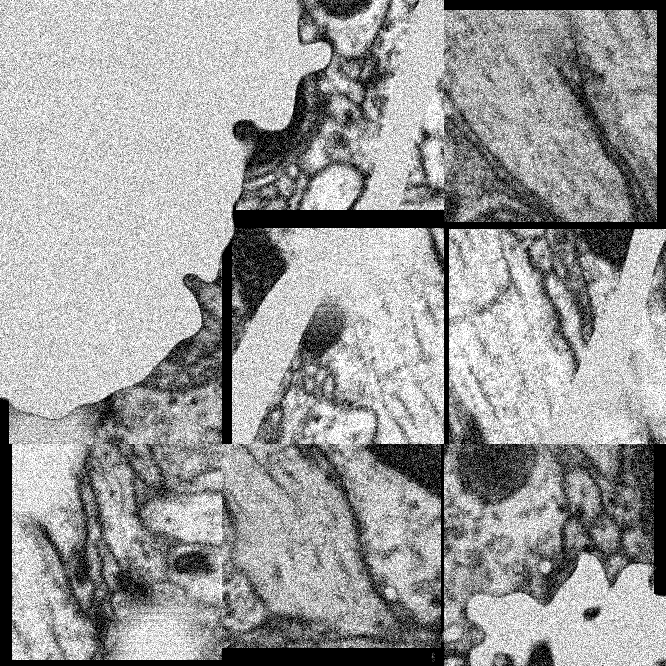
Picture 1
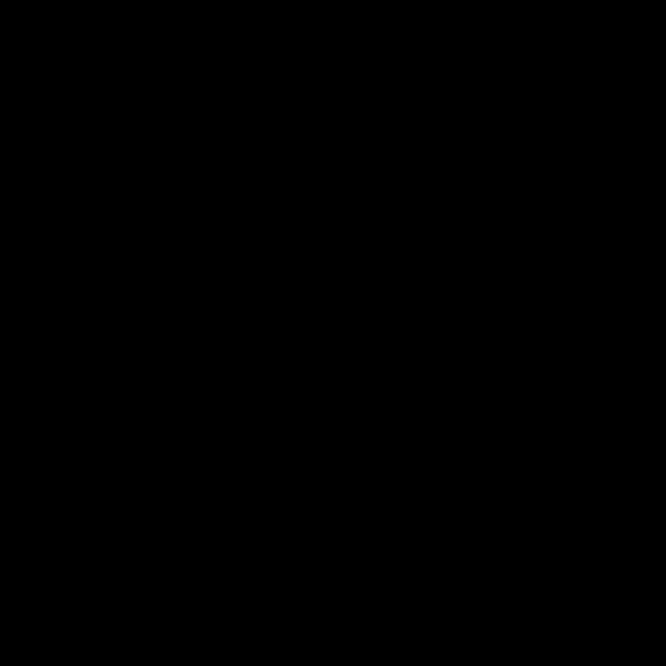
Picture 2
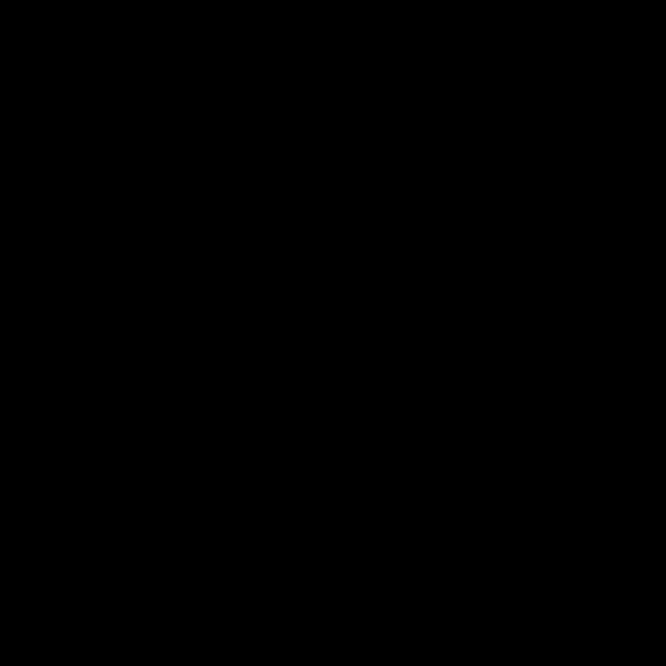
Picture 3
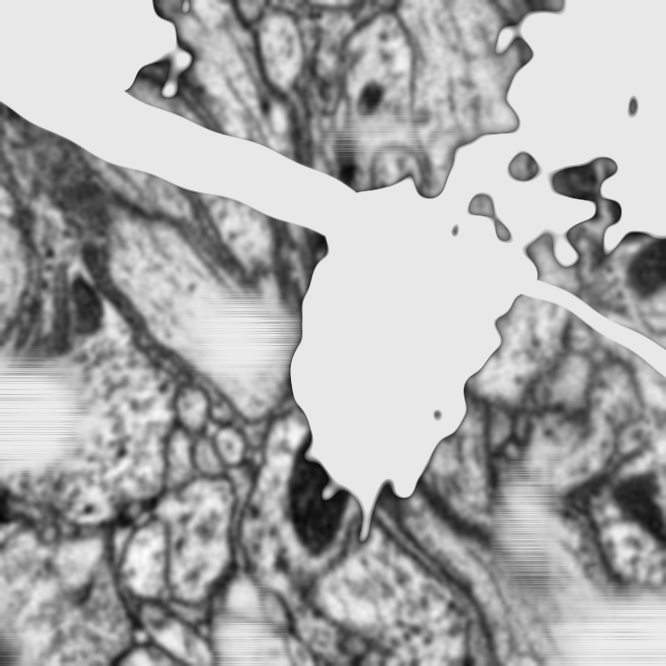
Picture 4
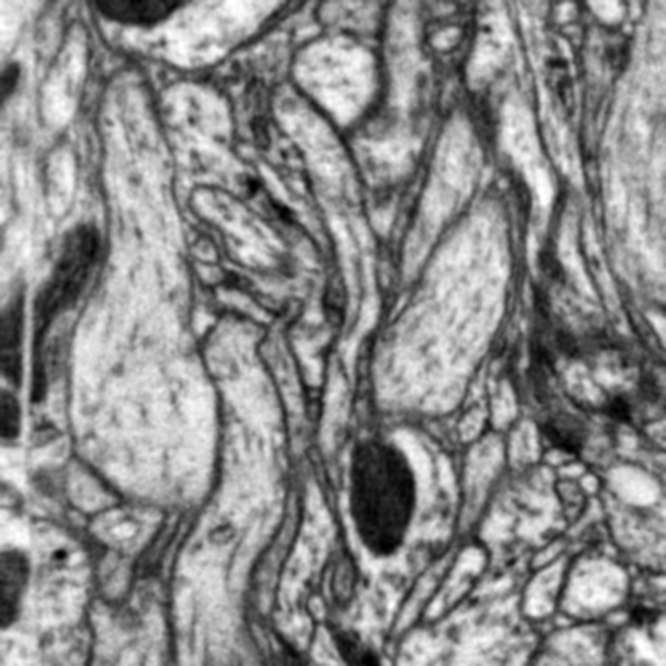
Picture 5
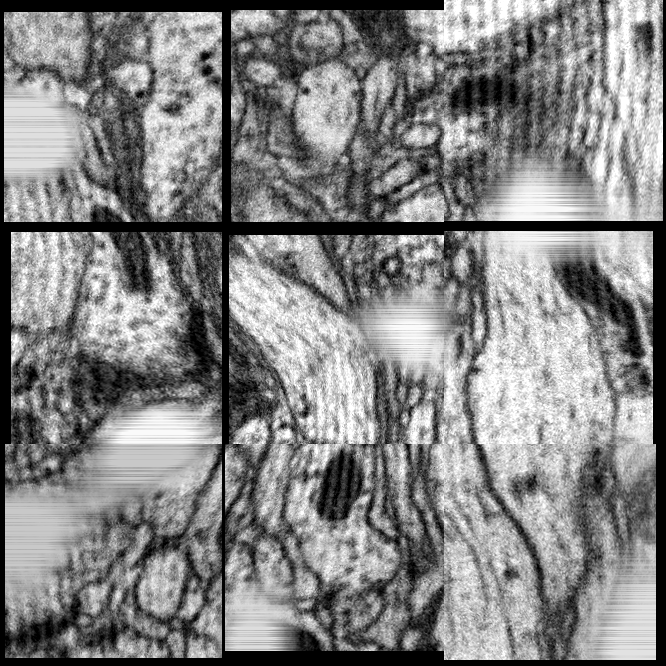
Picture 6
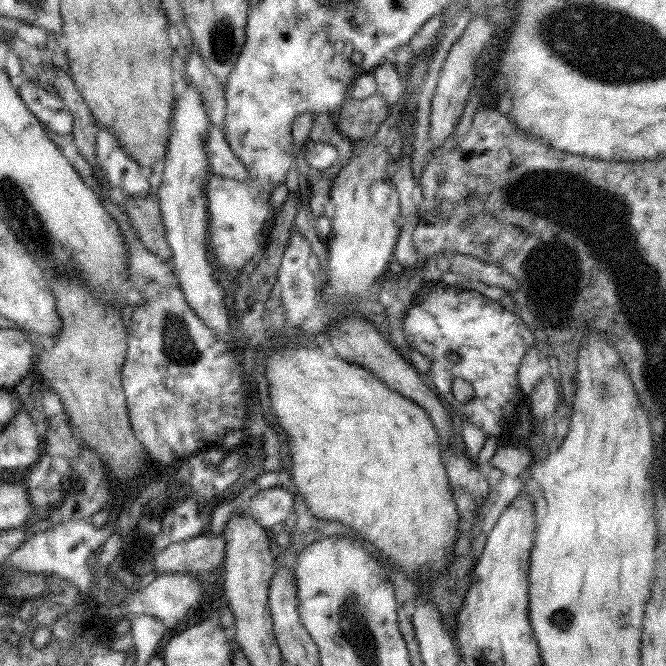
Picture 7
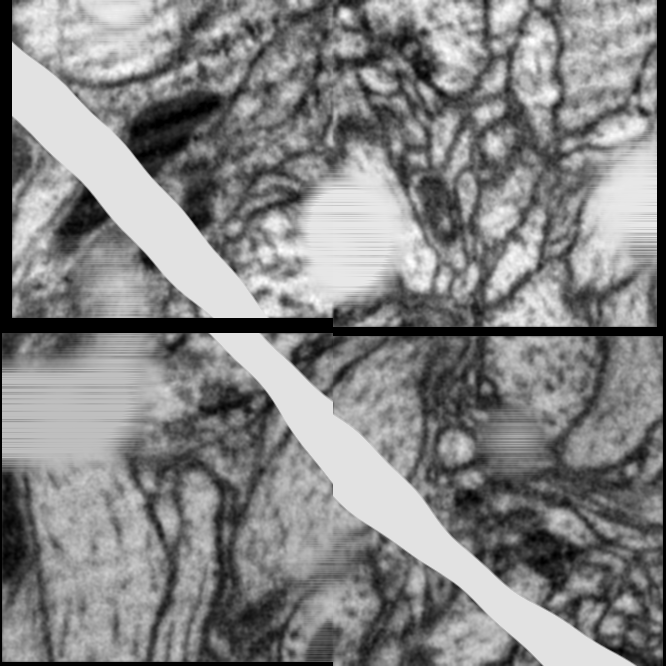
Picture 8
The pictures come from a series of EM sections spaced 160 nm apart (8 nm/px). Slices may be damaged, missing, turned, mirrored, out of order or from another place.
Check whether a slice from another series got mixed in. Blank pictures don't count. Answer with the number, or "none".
none

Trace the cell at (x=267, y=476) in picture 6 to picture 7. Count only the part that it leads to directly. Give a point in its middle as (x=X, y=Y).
(x=298, y=649)

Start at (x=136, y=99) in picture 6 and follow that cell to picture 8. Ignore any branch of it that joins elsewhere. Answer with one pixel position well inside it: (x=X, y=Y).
(x=432, y=196)

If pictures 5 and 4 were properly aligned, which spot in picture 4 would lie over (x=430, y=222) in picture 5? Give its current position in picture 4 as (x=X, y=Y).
(x=218, y=266)

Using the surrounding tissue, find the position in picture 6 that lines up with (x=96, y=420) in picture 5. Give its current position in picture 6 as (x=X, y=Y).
(x=585, y=369)

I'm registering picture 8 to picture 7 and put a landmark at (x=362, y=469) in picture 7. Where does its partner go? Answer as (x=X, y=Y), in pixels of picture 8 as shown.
(x=382, y=416)

